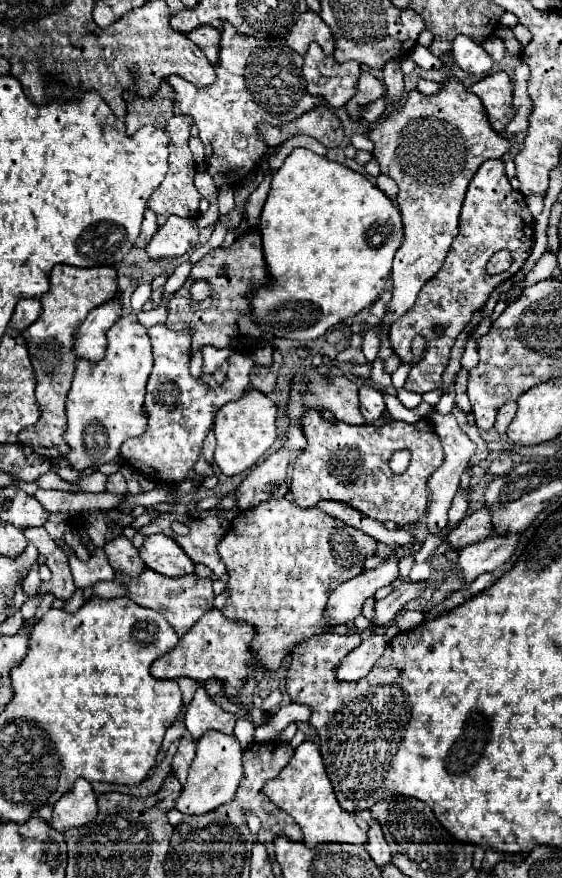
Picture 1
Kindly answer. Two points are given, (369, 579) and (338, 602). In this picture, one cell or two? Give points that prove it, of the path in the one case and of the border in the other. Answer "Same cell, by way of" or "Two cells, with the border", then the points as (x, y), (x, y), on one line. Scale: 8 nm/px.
Same cell, by way of (354, 592)

